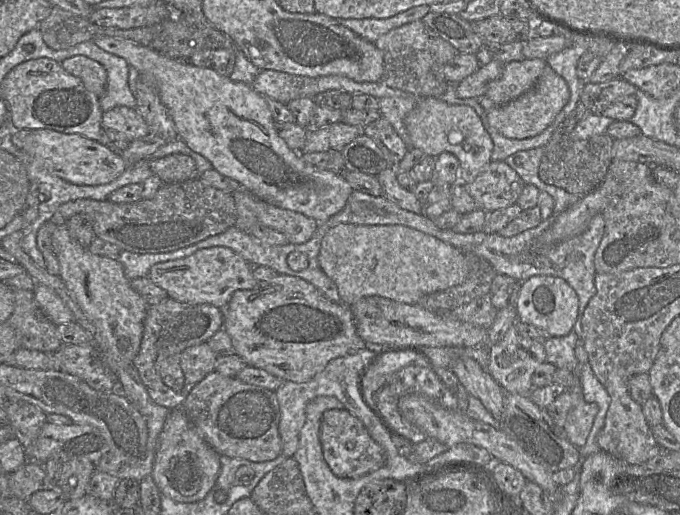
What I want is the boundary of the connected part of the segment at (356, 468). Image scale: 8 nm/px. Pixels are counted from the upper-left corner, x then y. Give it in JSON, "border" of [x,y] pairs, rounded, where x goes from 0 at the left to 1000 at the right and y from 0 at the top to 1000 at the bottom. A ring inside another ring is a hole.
{"border":[[[507,792],[475,802],[471,858],[476,893],[491,922],[500,928],[526,928],[547,918],[568,901],[568,882],[546,850],[534,821]]]}

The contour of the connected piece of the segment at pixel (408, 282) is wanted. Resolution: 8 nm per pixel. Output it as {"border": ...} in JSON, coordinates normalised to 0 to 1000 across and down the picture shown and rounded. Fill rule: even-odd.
{"border":[[[497,435],[475,458],[468,511],[493,550],[501,586],[510,594],[543,575],[613,590],[625,573],[681,550],[690,532],[678,485],[593,437]]]}

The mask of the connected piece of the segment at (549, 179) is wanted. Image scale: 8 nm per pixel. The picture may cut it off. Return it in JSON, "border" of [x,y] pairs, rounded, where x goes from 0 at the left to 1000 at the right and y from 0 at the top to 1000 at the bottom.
{"border":[[[851,196],[847,210],[815,254],[800,283],[800,299],[793,322],[793,342],[803,355],[828,365],[838,375],[865,377],[884,359],[900,315],[903,270],[891,256],[863,270],[841,272],[837,262],[846,245],[869,221]]]}

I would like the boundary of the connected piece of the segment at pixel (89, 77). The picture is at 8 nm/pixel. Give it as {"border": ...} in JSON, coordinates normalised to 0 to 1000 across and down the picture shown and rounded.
{"border":[[[115,107],[96,115],[90,126],[99,142],[116,151],[125,171],[141,186],[149,188],[154,179],[157,138],[146,120]]]}

